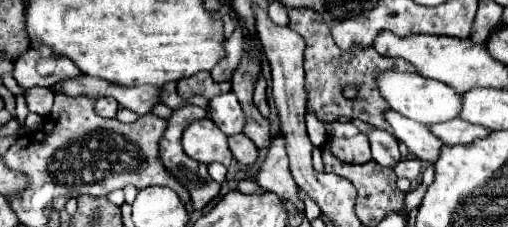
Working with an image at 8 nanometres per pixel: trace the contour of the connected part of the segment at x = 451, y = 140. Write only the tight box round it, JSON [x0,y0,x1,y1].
[429,118,491,146]

